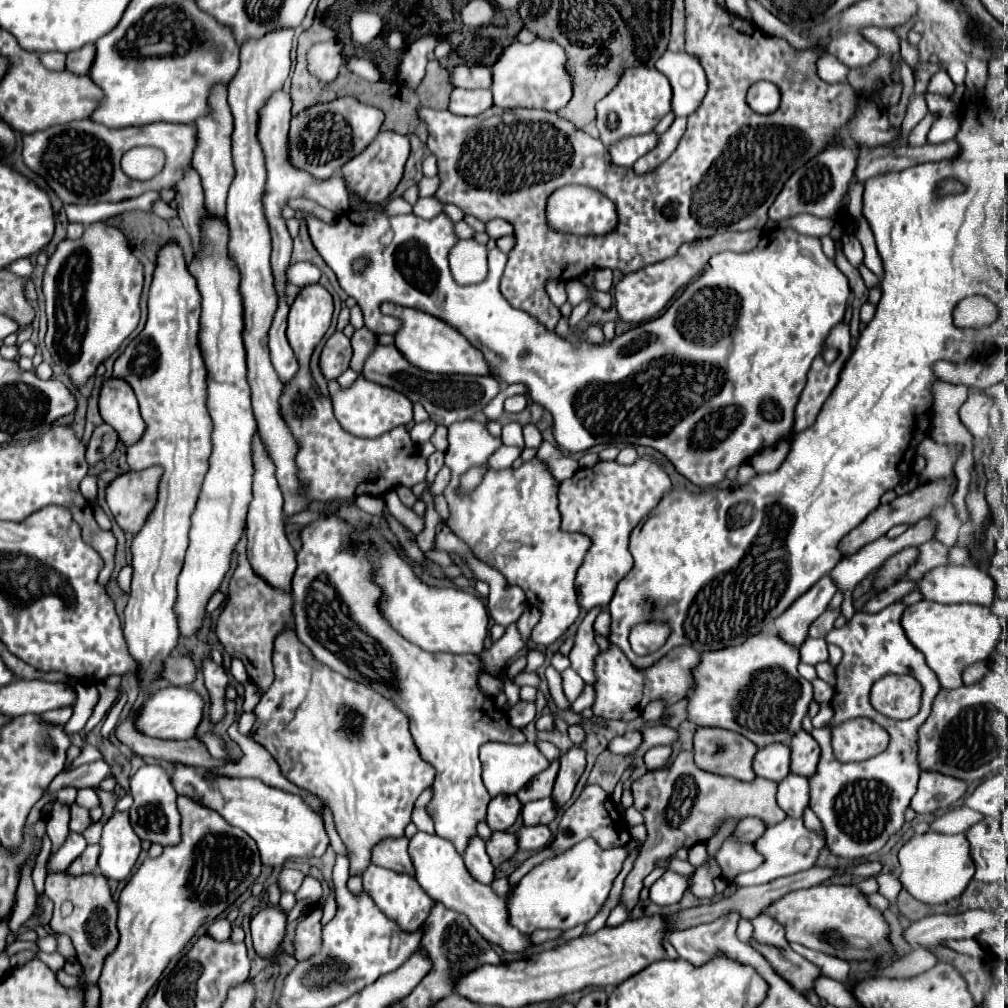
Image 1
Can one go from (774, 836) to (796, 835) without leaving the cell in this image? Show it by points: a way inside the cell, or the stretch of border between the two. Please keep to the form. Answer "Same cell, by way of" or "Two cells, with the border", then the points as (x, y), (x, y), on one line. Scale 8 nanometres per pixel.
Same cell, by way of (785, 837)

